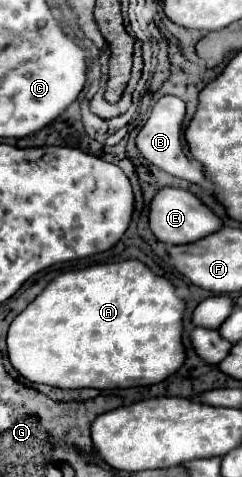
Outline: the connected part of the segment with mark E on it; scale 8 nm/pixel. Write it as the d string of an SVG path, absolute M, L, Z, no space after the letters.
M163 187L155 193L151 199L149 207L149 227L153 235L163 241L167 247L169 245L183 245L183 243L193 243L197 239L203 239L203 235L211 235L211 231L217 231L221 227L221 219L213 215L193 193L175 189L175 187Z

